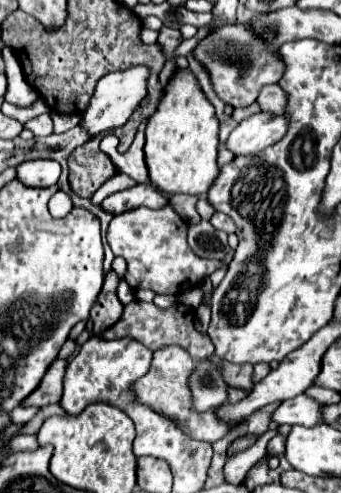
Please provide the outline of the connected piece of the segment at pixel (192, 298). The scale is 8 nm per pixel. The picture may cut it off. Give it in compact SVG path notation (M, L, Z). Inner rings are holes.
M199 287L187 289L177 295L177 302L196 309L203 299L203 292Z

